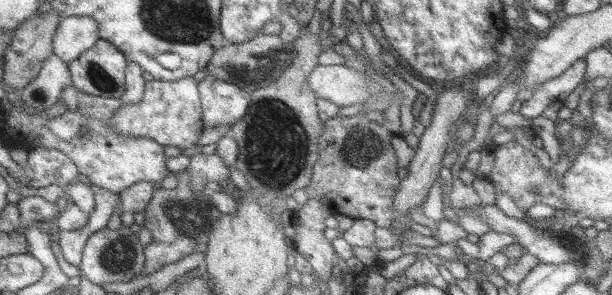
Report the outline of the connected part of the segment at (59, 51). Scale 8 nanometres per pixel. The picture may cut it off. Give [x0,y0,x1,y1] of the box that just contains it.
[52,16,98,64]

